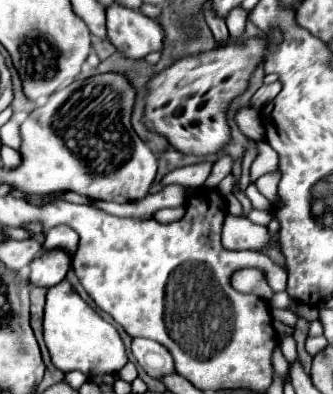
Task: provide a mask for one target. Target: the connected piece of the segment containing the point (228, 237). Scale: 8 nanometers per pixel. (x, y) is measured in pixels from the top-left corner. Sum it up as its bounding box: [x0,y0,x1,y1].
[222,214,268,250]

